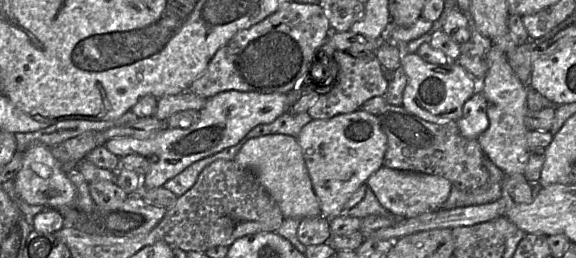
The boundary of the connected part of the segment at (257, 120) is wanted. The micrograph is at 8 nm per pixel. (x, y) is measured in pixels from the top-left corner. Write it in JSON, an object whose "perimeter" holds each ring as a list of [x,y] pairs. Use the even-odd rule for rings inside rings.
{"perimeter":[[[225,91],[206,101],[205,106],[199,110],[199,119],[189,128],[163,128],[152,137],[147,139],[136,139],[131,137],[112,138],[105,142],[104,146],[118,157],[130,154],[139,154],[150,162],[149,171],[142,177],[142,188],[150,189],[162,187],[168,180],[172,179],[191,164],[222,151],[237,144],[246,134],[261,124],[268,124],[276,120],[289,110],[288,95],[284,93],[257,93]]]}

